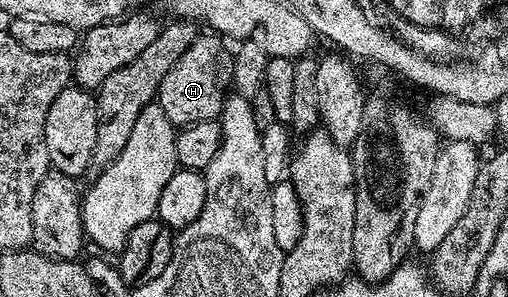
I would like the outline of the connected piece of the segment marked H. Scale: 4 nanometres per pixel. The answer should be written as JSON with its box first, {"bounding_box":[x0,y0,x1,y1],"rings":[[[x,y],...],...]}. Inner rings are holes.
{"bounding_box":[156,33,234,128],"rings":[[[202,33],[188,49],[164,73],[156,102],[164,109],[164,117],[174,124],[175,128],[187,127],[189,123],[199,123],[209,119],[217,120],[222,113],[222,106],[228,94],[228,84],[233,77],[234,56],[231,48],[225,47],[223,36],[217,33]]]}

